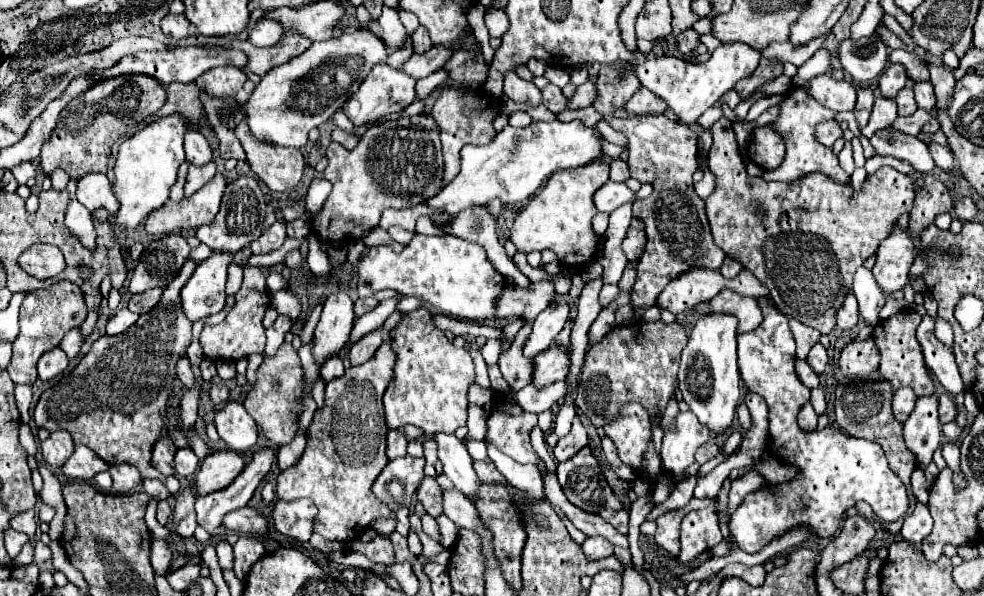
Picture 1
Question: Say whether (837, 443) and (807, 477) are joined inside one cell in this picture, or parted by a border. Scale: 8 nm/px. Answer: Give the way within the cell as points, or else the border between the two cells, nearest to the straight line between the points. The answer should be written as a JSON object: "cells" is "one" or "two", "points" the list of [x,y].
{"cells":"one","points":[[830,466]]}

